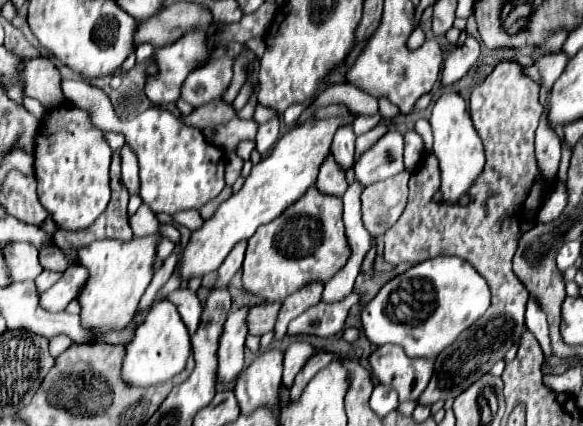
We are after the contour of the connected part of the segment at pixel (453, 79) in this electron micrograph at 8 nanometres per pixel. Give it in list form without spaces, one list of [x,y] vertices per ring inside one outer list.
[[[467,37],[465,45],[455,47],[453,53],[449,53],[449,57],[445,59],[441,83],[447,87],[447,85],[457,83],[459,79],[463,79],[477,65],[479,55],[481,55],[479,43],[473,37]]]

